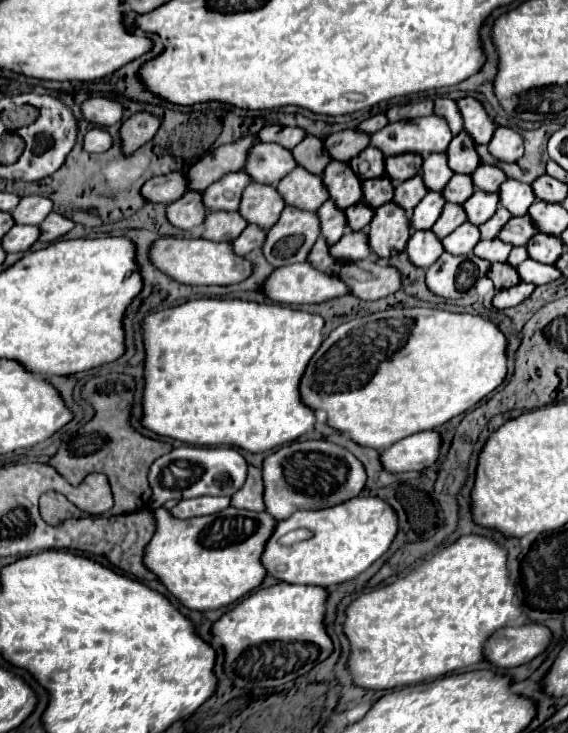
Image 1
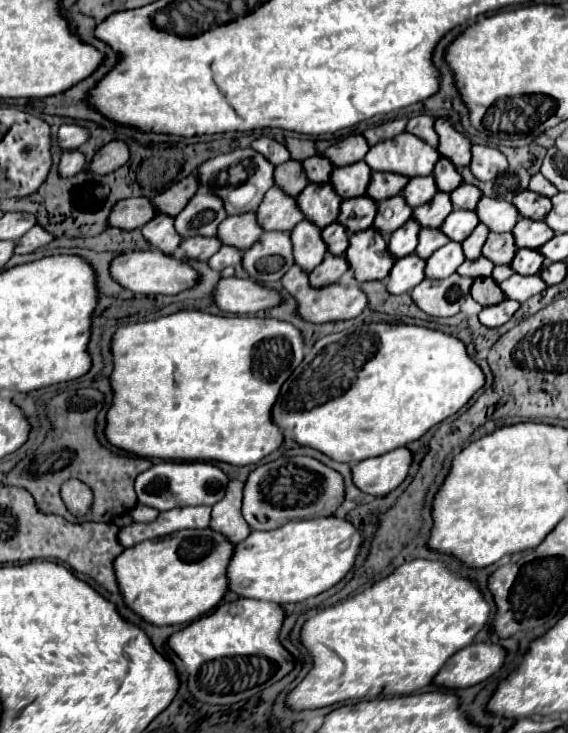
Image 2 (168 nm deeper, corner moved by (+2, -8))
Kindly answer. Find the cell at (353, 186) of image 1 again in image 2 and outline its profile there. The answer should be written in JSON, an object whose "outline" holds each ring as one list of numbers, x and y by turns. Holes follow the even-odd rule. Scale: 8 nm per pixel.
{"outline":[[329,182,309,184,297,196,297,206,301,208,301,212,305,212,305,220,309,220,311,224,317,224,319,228,325,228,337,218,339,204,341,204,341,198,335,194]]}

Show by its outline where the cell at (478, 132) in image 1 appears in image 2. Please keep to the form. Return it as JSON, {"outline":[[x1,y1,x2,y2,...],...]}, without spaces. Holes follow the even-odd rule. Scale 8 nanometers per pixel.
{"outline":[[437,118,433,128,439,136,439,146,437,146,439,156,447,158,447,160,453,160,455,168,467,166,469,158,471,158,471,152,469,152,471,144,443,118]]}

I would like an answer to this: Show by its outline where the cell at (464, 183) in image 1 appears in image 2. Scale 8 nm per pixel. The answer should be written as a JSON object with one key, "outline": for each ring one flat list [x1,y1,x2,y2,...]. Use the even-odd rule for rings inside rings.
{"outline":[[437,192,437,196,429,200,429,204,423,204,421,208,413,210,413,218,417,220,417,224,421,224,421,228,439,228,451,210,453,206,449,194]]}

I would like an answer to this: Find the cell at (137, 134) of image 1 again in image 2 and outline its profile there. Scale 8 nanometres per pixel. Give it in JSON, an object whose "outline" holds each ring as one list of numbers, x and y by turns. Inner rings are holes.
{"outline":[[121,140,105,144,89,162,89,172,93,174,111,174,129,160,129,148]]}

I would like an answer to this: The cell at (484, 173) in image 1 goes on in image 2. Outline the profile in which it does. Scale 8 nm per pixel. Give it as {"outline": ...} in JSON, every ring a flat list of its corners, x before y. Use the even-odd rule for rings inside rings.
{"outline":[[461,184,459,188,455,188,451,194,451,204,453,208,461,208,461,210,473,210,481,198,481,192,475,186,469,184]]}

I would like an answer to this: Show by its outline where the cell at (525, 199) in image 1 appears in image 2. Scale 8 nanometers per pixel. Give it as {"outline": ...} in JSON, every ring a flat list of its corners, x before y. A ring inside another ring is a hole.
{"outline":[[481,198,475,208,479,222,489,228,489,232,511,232,517,224,519,212,507,200,497,198]]}

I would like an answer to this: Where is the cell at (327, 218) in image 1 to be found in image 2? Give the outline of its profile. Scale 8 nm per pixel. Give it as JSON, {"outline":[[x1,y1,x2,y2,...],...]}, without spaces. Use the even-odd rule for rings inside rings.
{"outline":[[301,220,297,228,291,230,293,240,293,258,303,272,311,272,327,254,325,242,321,240,321,230,307,220]]}

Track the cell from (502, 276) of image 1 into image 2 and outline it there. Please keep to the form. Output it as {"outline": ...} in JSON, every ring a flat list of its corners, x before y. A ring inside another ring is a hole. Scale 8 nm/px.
{"outline":[[477,278,477,280,473,280,471,298,477,300,481,306,493,306,497,302,503,302,505,294,491,278]]}

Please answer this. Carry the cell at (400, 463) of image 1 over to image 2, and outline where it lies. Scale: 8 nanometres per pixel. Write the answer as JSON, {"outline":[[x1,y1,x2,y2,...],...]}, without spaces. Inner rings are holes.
{"outline":[[397,448,387,454,361,460,351,466,353,484,371,496,385,496,395,490,407,476,411,464,411,452]]}

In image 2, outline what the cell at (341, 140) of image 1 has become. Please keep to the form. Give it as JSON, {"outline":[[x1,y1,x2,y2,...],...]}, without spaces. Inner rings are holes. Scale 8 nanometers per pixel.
{"outline":[[311,156,311,158,303,160,303,170,305,170,305,176,309,182,325,184,325,182,329,182,329,174,331,174,333,166,329,160,325,160,321,156]]}

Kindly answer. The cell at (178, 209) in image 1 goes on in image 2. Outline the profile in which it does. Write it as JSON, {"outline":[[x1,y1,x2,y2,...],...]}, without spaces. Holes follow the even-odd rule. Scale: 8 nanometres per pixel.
{"outline":[[165,214,149,220,149,224,145,224,141,228,141,234,149,242,149,246,153,246,165,254,173,254,181,244,181,236,173,228,173,218,165,216]]}

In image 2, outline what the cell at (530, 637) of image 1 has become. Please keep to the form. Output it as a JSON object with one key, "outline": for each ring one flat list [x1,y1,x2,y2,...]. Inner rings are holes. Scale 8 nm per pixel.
{"outline":[[471,644,455,652,445,668,433,678,441,688,467,688,495,674,505,660,505,650,497,644]]}

